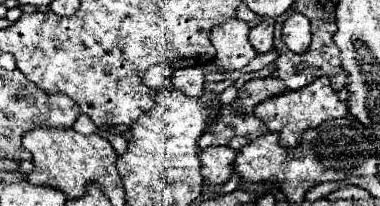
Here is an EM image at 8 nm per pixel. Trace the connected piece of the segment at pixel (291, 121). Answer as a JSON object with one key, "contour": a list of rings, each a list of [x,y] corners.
{"contour":[[[327,77],[315,79],[315,83],[299,89],[299,91],[287,91],[287,95],[279,95],[275,99],[267,99],[255,107],[255,117],[259,117],[271,133],[279,133],[281,147],[293,149],[299,145],[301,135],[307,129],[319,127],[323,121],[331,121],[337,117],[347,115],[347,101],[341,101],[337,93],[331,89]]]}

